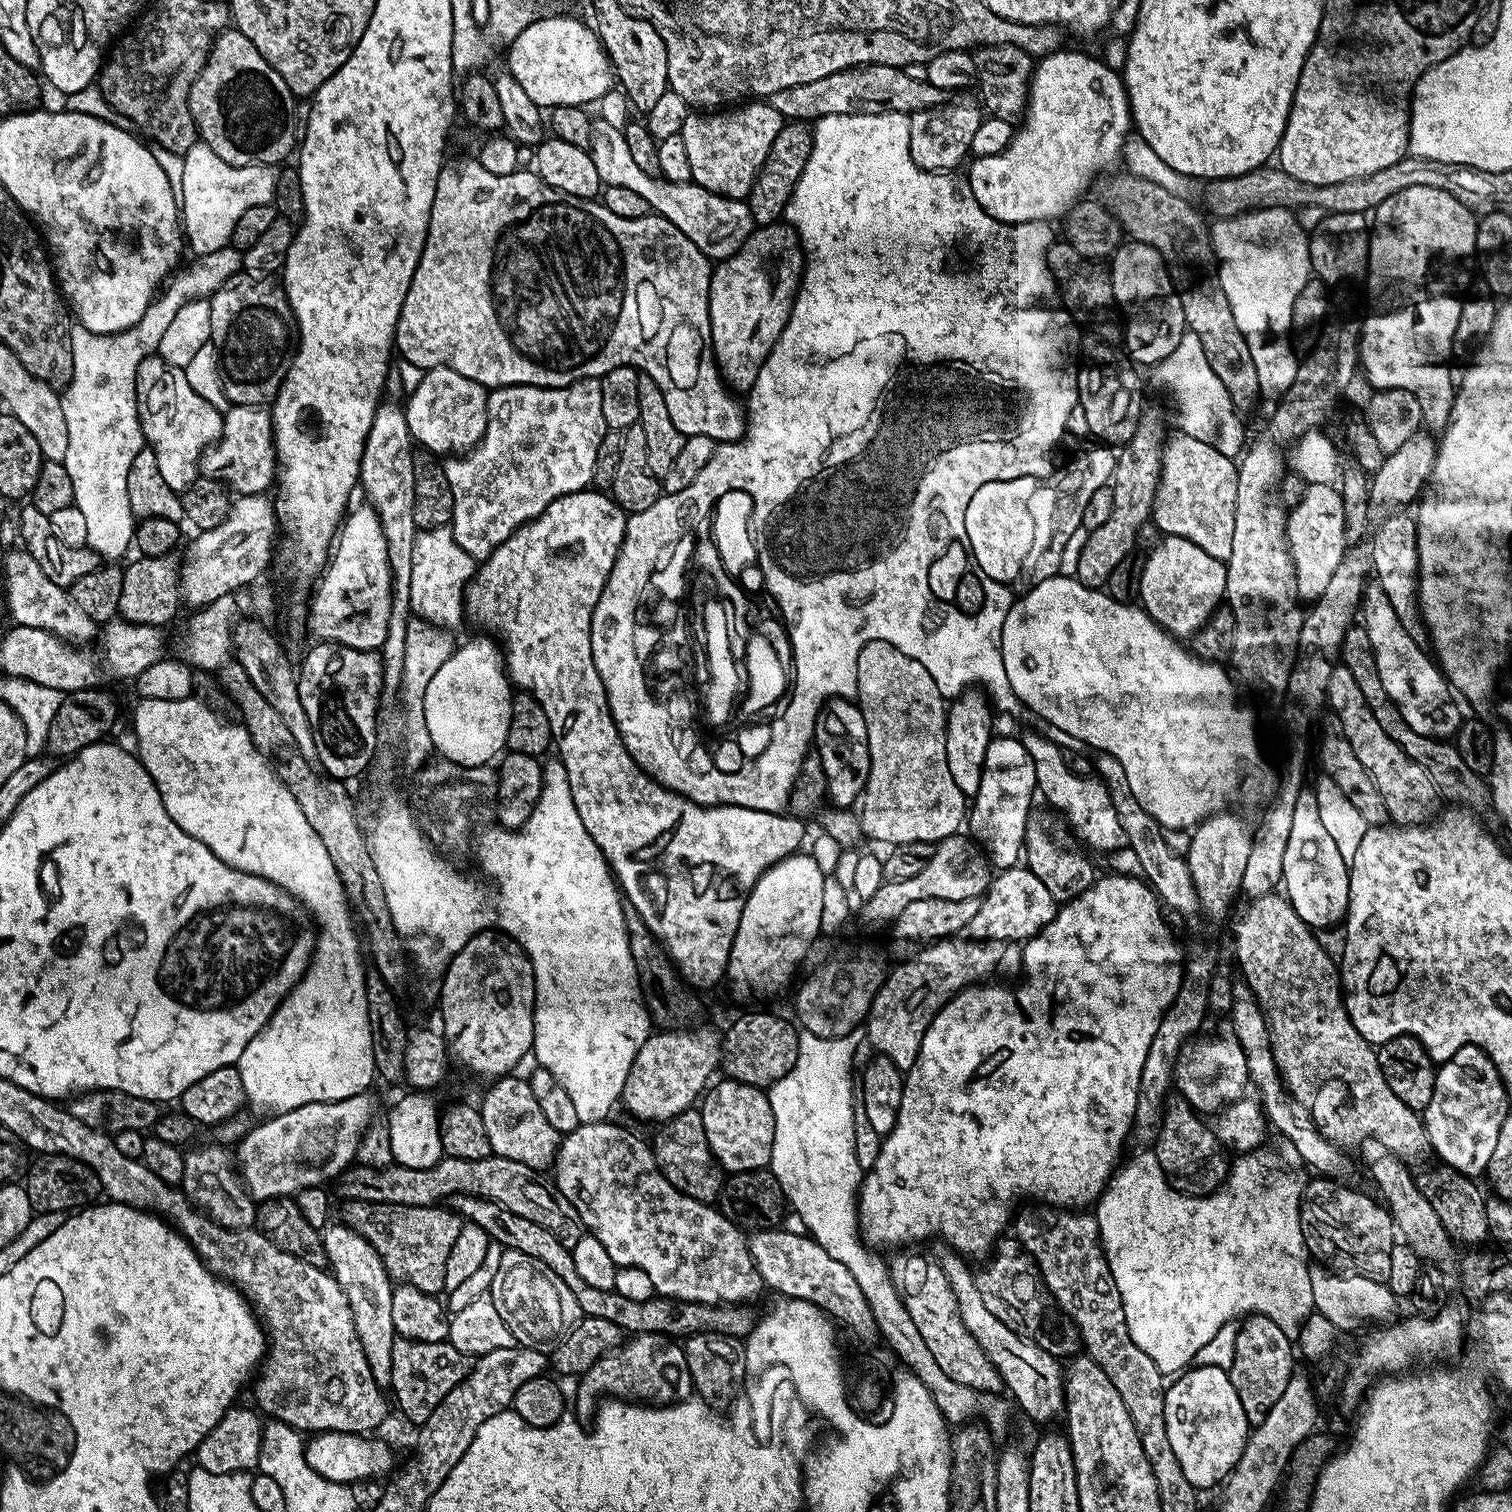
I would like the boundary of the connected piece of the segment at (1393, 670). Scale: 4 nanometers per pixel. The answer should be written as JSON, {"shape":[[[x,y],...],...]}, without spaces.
{"shape":[[[1375,582],[1369,583],[1362,597],[1362,626],[1370,634],[1370,646],[1374,646],[1374,662],[1378,662],[1378,675],[1382,678],[1382,687],[1390,694],[1390,702],[1398,706],[1402,718],[1406,718],[1410,730],[1417,734],[1426,734],[1435,740],[1448,740],[1455,737],[1462,723],[1460,708],[1452,701],[1453,693],[1440,666],[1420,649],[1421,641],[1411,636],[1402,626],[1386,590]]]}

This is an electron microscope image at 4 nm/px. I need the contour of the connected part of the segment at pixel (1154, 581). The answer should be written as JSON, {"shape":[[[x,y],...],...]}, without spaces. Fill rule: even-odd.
{"shape":[[[1164,536],[1153,546],[1152,553],[1144,556],[1139,603],[1171,636],[1191,638],[1221,607],[1227,569],[1225,561],[1210,558],[1210,554],[1206,554],[1202,546],[1194,546],[1190,538]]]}

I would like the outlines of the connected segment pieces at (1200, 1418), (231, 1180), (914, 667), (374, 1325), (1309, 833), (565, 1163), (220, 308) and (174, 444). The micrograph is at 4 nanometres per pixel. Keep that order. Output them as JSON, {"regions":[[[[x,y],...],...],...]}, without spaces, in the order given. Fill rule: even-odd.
{"regions":[[[[1210,1365],[1189,1367],[1173,1380],[1176,1381],[1173,1384],[1171,1381],[1164,1393],[1166,1434],[1170,1434],[1170,1447],[1178,1457],[1182,1474],[1186,1474],[1186,1482],[1193,1484],[1197,1490],[1212,1487],[1215,1489],[1232,1471],[1248,1441],[1250,1425],[1242,1410],[1242,1402],[1238,1402],[1238,1390],[1234,1390],[1227,1371]]],[[[208,1142],[205,1148],[193,1147],[184,1158],[184,1193],[196,1203],[200,1211],[205,1212],[210,1219],[227,1228],[251,1228],[256,1224],[257,1201],[248,1195],[237,1169],[234,1167],[234,1156],[225,1145]]],[[[880,639],[874,642],[866,642],[862,650],[857,654],[858,664],[858,690],[856,691],[860,713],[866,722],[866,738],[868,739],[868,749],[870,750],[870,774],[858,801],[858,817],[861,824],[863,835],[868,840],[877,840],[883,846],[895,846],[906,842],[930,842],[936,844],[944,840],[947,836],[955,836],[961,831],[962,825],[966,820],[966,798],[962,790],[958,790],[954,778],[950,774],[950,766],[946,762],[946,726],[948,725],[948,710],[946,707],[945,693],[941,692],[940,687],[934,682],[930,670],[922,666],[915,656],[909,656],[901,648],[896,648],[890,642],[882,642]]],[[[337,1222],[328,1229],[325,1227],[322,1235],[328,1255],[328,1268],[335,1276],[338,1286],[342,1286],[342,1294],[346,1294],[350,1302],[350,1314],[354,1314],[354,1330],[358,1334],[358,1342],[362,1342],[366,1362],[377,1384],[391,1385],[392,1347],[398,1338],[394,1330],[394,1317],[390,1315],[394,1311],[394,1305],[390,1303],[394,1281],[388,1276],[378,1250],[374,1250],[374,1246],[370,1246],[362,1234],[347,1224]]],[[[1304,785],[1294,809],[1292,829],[1288,844],[1284,853],[1282,886],[1284,894],[1288,897],[1289,902],[1294,906],[1295,913],[1313,930],[1328,928],[1336,923],[1339,925],[1346,917],[1349,906],[1349,865],[1344,863],[1342,854],[1335,846],[1335,841],[1327,832],[1326,826],[1323,825],[1322,818],[1319,817],[1318,800],[1315,787]]],[[[605,1122],[603,1124],[581,1124],[567,1133],[559,1141],[556,1158],[554,1161],[554,1169],[556,1168],[556,1180],[554,1179],[554,1188],[563,1199],[570,1202],[570,1206],[574,1206],[574,1210],[578,1210],[578,1218],[581,1224],[591,1235],[598,1238],[598,1242],[602,1242],[602,1246],[606,1246],[606,1254],[610,1254],[613,1262],[621,1268],[640,1267],[646,1272],[653,1283],[655,1291],[661,1296],[667,1296],[674,1300],[685,1300],[686,1302],[700,1302],[702,1304],[742,1304],[752,1302],[752,1299],[759,1294],[762,1289],[762,1281],[758,1270],[752,1261],[752,1255],[748,1249],[748,1236],[740,1233],[735,1223],[723,1212],[717,1210],[713,1205],[703,1204],[694,1198],[690,1198],[686,1194],[682,1194],[664,1175],[660,1173],[660,1169],[656,1166],[656,1159],[652,1153],[649,1141],[643,1140],[640,1136],[635,1136],[628,1128],[619,1128],[613,1122]]],[[[241,270],[212,293],[208,306],[211,342],[218,357],[220,382],[229,405],[245,404],[251,408],[271,405],[271,400],[273,403],[279,397],[280,387],[292,365],[294,345],[298,340],[296,315],[292,313],[283,283],[268,274],[253,274]]],[[[158,354],[146,357],[138,366],[136,405],[142,434],[158,458],[162,479],[170,490],[185,492],[200,475],[202,454],[220,436],[222,412],[194,392],[183,368],[168,365]]]]}

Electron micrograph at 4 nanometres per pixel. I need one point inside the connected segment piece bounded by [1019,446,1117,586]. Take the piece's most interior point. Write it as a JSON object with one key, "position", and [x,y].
{"position":[1056,505]}

